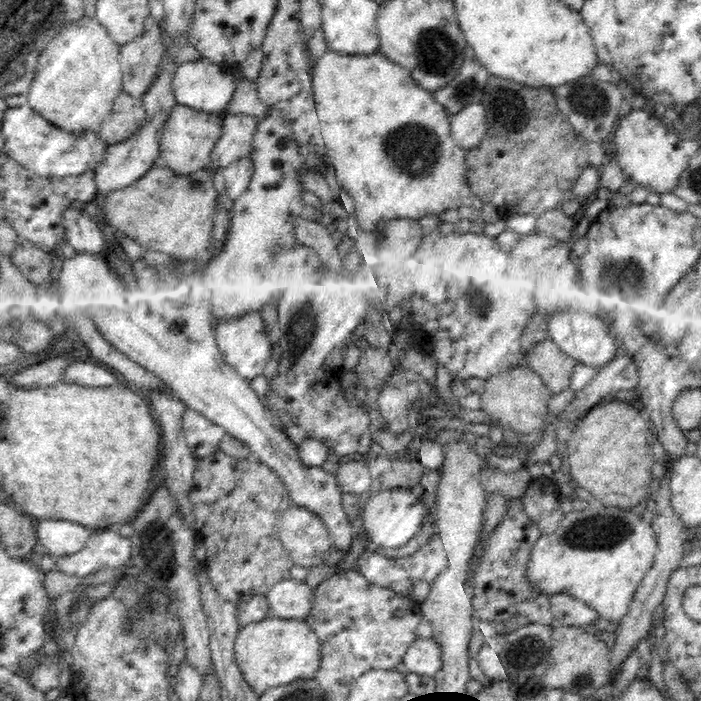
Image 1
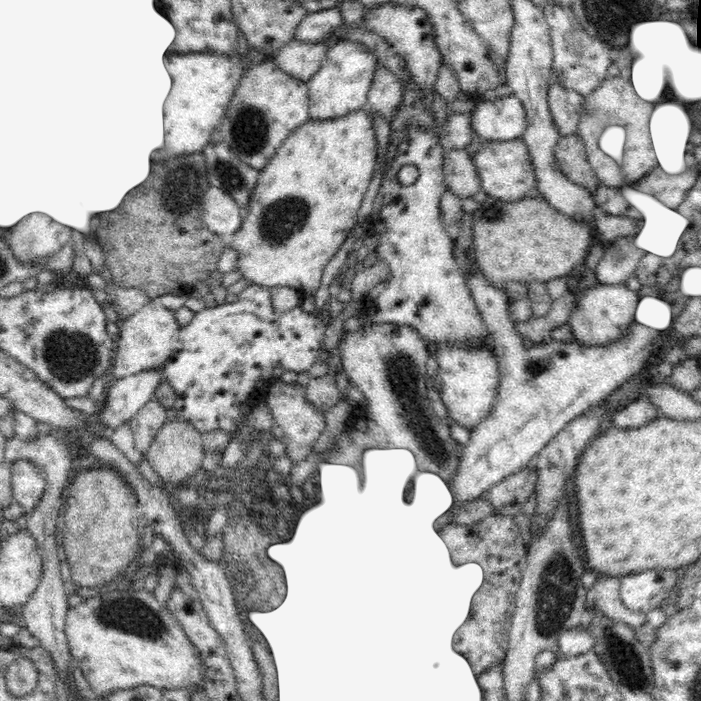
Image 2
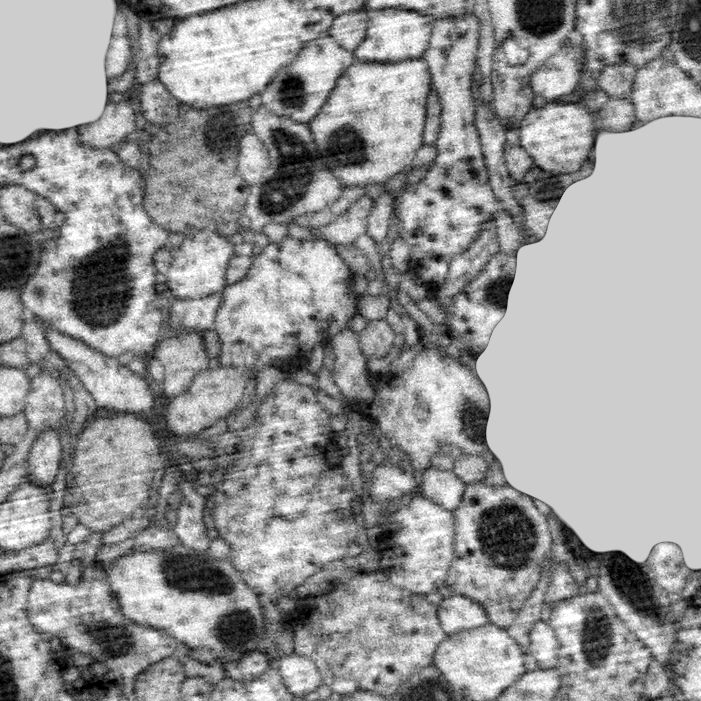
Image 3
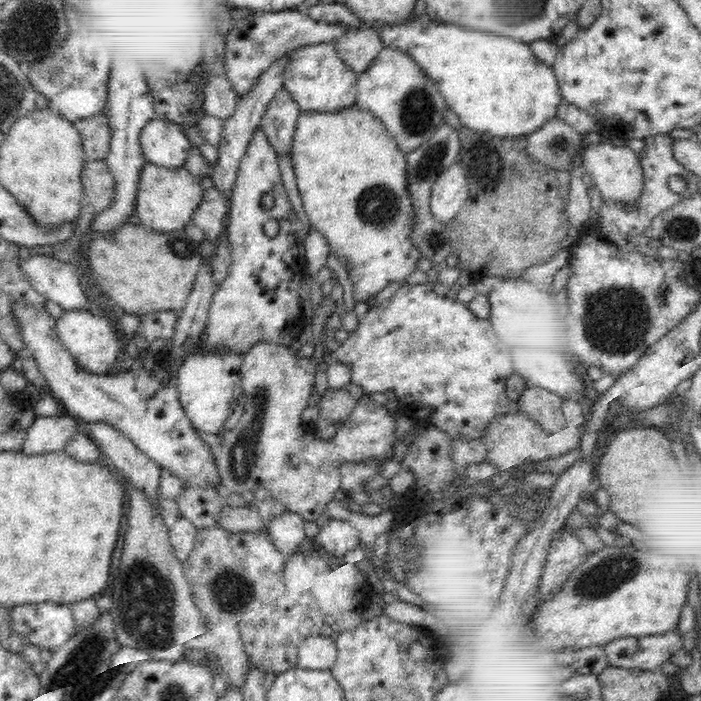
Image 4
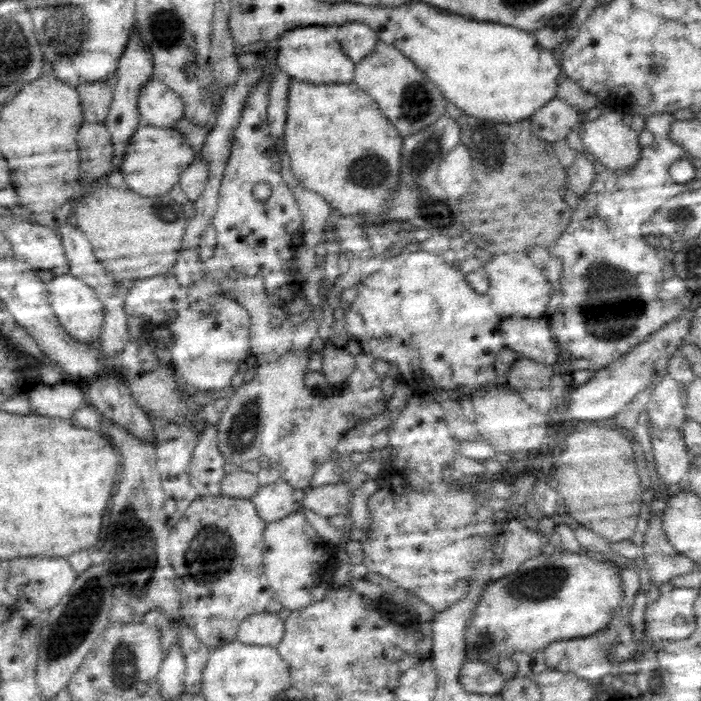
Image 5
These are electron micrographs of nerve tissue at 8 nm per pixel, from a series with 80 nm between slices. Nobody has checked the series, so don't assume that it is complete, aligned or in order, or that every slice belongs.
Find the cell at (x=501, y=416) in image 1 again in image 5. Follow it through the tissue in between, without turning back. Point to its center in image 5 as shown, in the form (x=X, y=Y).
(x=505, y=420)

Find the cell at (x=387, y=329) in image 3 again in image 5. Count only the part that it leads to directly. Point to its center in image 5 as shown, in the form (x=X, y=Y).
(x=339, y=364)

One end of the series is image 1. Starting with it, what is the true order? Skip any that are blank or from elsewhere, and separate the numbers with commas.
1, 2, 4, 5, 3

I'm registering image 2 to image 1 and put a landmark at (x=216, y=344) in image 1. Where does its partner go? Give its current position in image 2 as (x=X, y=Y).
(x=499, y=391)

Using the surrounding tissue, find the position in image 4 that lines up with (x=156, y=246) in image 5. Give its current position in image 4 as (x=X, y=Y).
(x=168, y=279)

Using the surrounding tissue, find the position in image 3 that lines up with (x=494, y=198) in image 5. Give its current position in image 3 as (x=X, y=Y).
(x=214, y=186)

